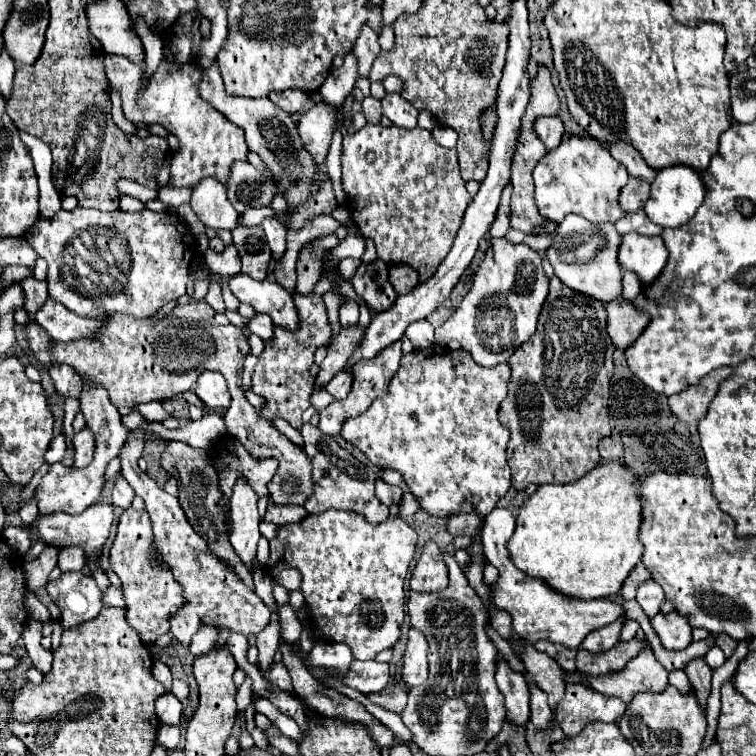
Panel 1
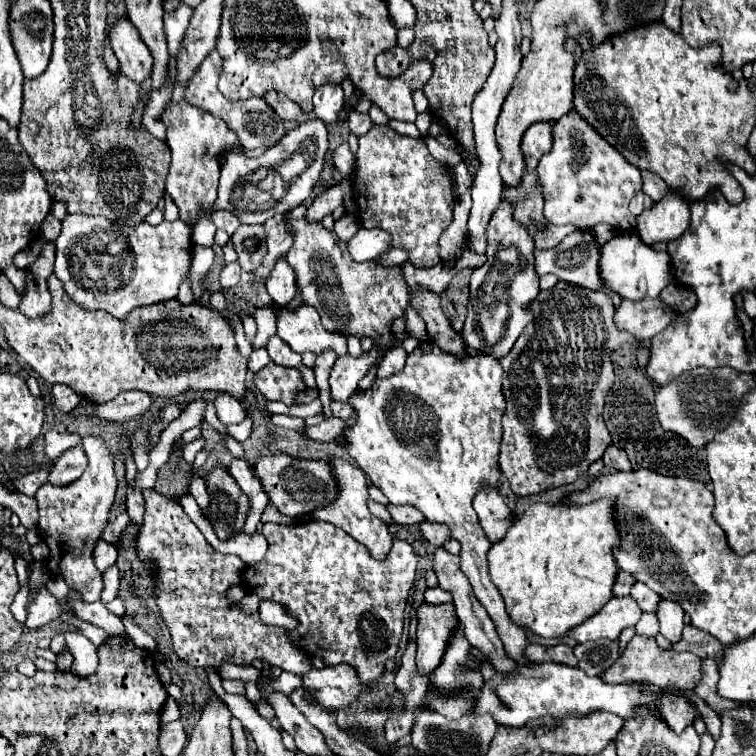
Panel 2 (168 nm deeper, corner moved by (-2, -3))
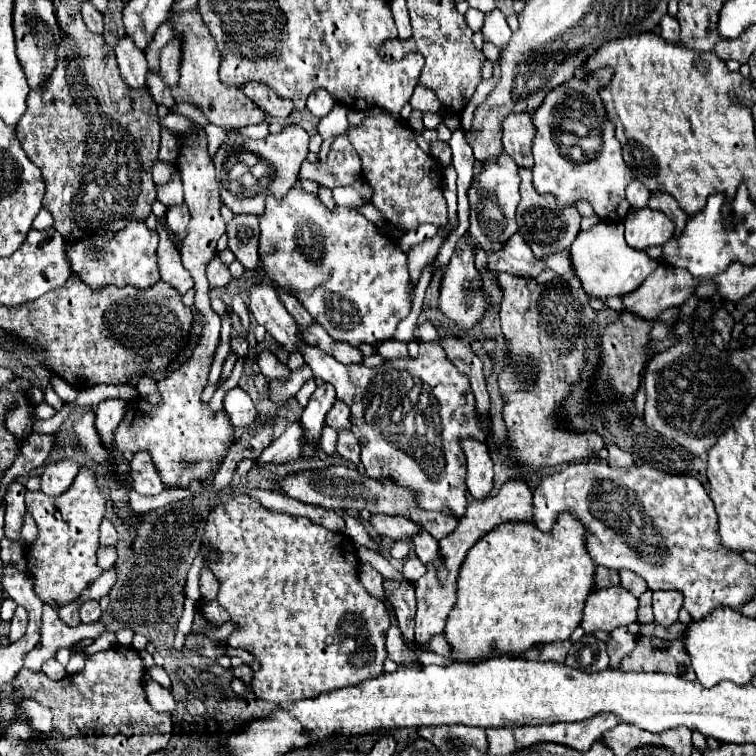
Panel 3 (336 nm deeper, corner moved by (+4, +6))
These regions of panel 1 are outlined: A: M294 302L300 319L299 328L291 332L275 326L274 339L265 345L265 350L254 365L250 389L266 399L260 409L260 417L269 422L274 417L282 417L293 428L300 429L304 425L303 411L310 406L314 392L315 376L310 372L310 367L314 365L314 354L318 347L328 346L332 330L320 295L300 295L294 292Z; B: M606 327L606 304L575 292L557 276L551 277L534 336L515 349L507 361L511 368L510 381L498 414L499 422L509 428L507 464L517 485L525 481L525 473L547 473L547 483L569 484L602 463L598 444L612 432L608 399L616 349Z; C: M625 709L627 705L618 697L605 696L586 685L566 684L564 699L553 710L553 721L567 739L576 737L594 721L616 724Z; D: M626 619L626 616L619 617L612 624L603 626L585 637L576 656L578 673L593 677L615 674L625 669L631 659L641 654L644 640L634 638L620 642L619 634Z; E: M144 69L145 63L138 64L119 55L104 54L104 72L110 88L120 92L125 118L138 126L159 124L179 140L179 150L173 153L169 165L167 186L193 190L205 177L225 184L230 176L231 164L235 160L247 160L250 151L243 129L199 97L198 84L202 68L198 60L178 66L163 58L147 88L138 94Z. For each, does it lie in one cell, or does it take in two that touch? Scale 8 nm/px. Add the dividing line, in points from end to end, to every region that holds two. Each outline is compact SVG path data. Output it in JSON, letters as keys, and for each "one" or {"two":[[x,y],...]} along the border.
{"A":"one","B":"one","C":"one","D":{"two":[[620,642],[598,653],[580,648]]},"E":"one"}

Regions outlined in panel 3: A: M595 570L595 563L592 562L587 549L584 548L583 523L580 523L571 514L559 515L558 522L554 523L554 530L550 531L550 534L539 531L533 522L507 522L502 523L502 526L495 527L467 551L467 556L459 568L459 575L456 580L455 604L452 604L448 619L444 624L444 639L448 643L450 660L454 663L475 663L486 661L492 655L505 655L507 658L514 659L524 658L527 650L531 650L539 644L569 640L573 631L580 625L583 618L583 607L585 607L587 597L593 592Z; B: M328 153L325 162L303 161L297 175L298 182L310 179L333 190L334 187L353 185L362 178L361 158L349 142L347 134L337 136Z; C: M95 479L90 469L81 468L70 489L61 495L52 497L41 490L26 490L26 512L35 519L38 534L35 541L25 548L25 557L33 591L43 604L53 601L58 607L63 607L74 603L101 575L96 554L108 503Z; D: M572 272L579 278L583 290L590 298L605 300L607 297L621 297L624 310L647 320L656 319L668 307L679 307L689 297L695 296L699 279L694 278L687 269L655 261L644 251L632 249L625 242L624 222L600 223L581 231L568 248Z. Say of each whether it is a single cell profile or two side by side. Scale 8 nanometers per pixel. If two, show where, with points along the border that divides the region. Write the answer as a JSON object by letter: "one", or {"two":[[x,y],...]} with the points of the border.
{"A":"one","B":"one","C":"one","D":{"two":[[659,261],[642,283],[622,298]]}}

